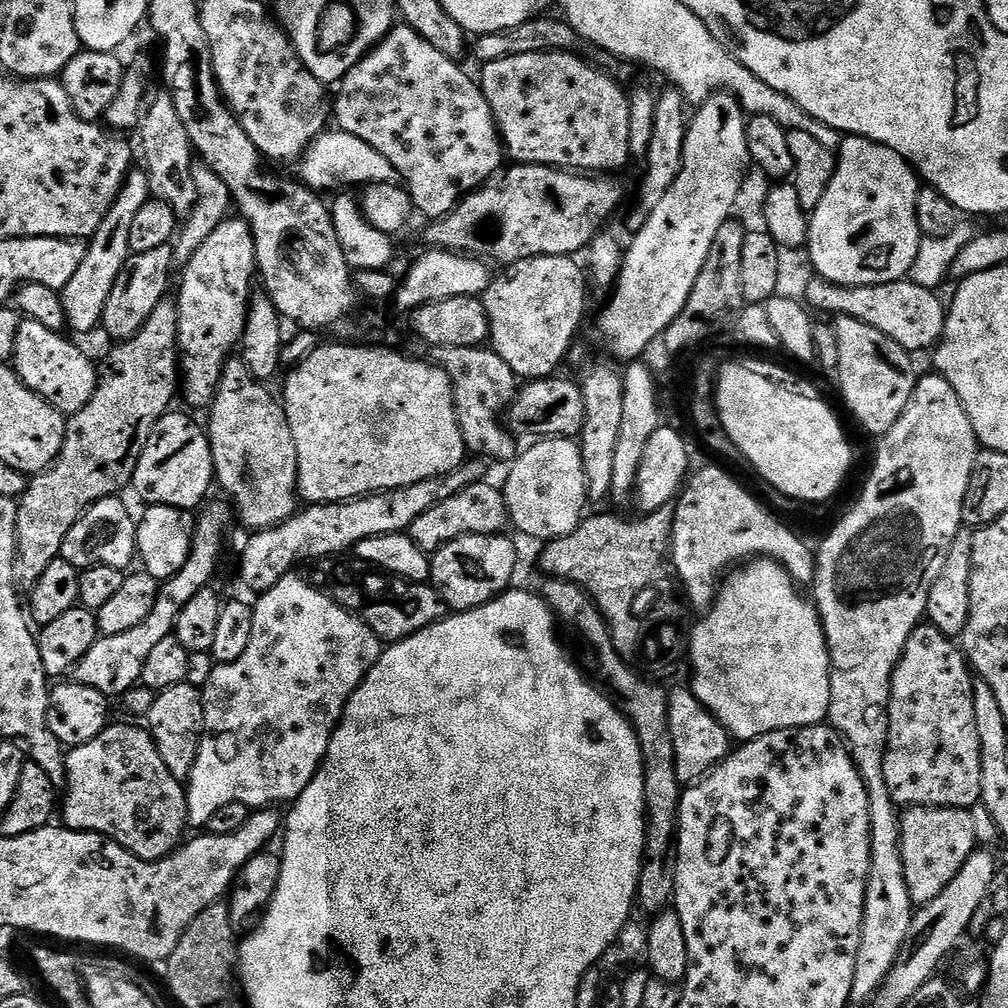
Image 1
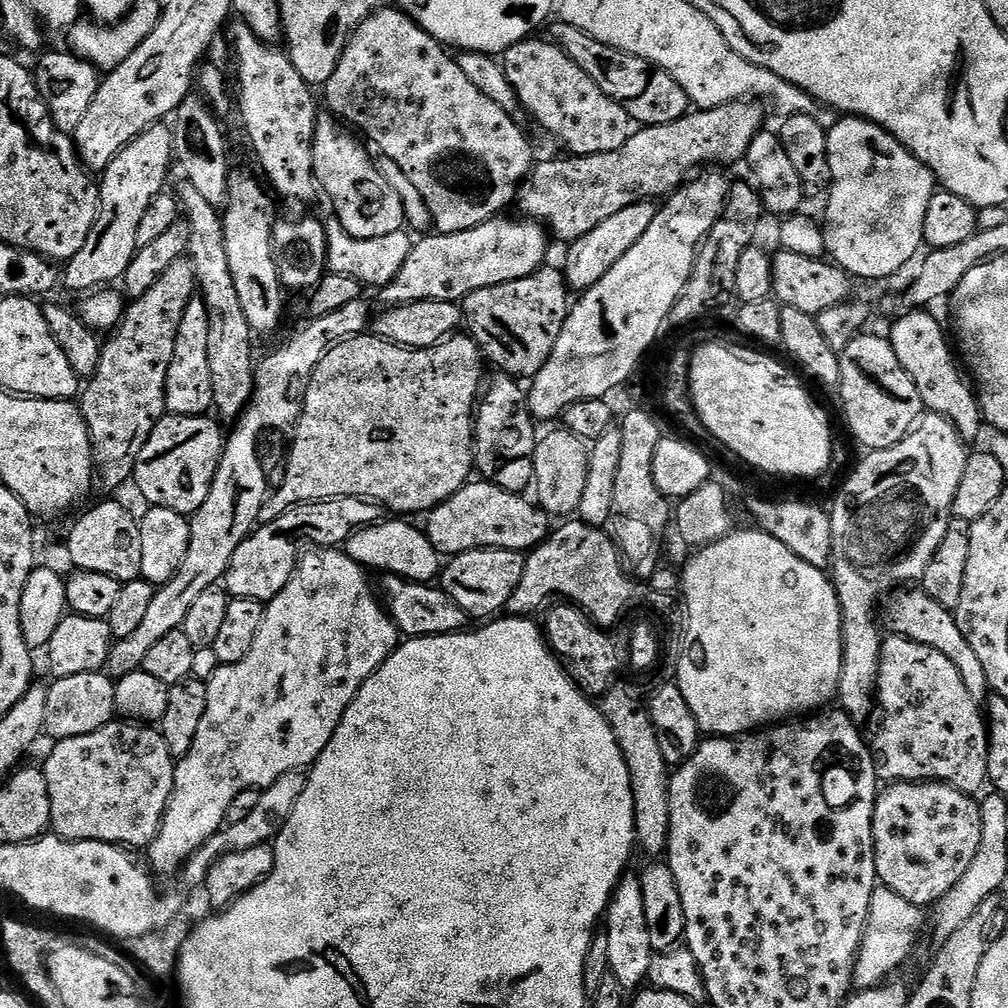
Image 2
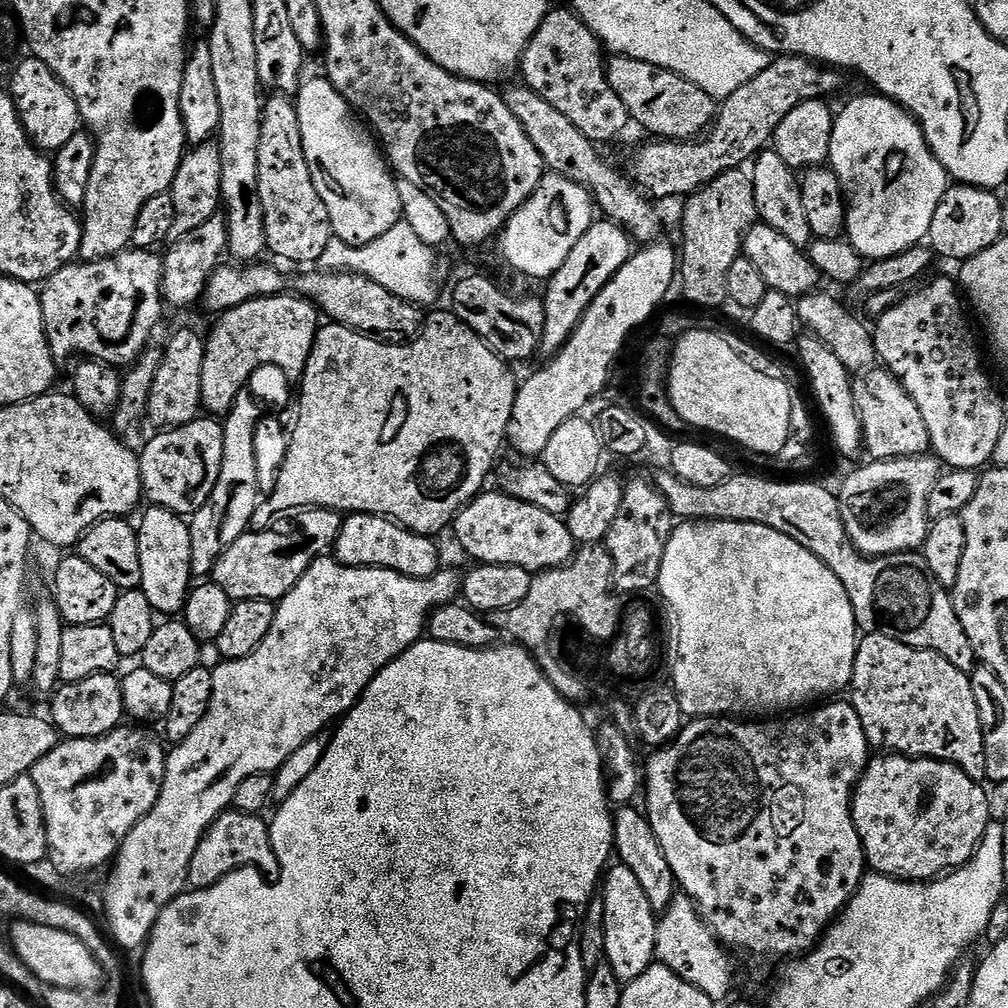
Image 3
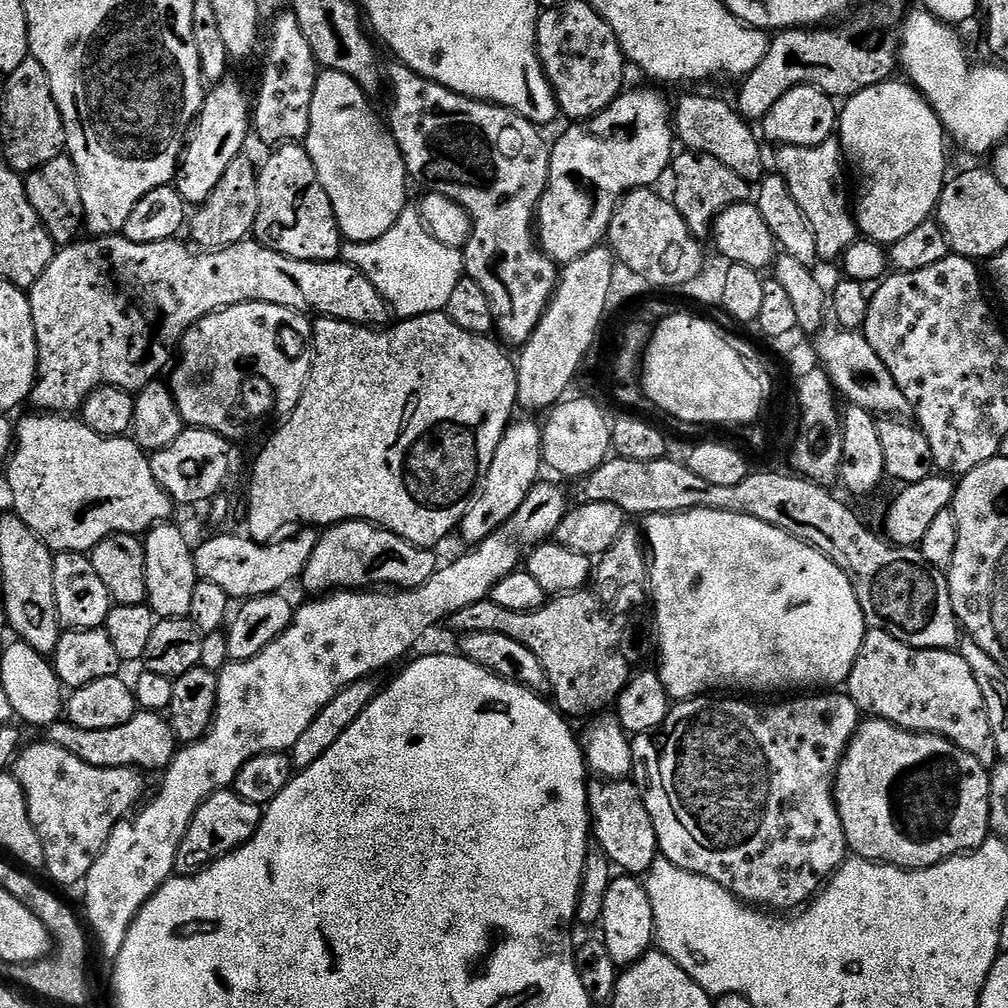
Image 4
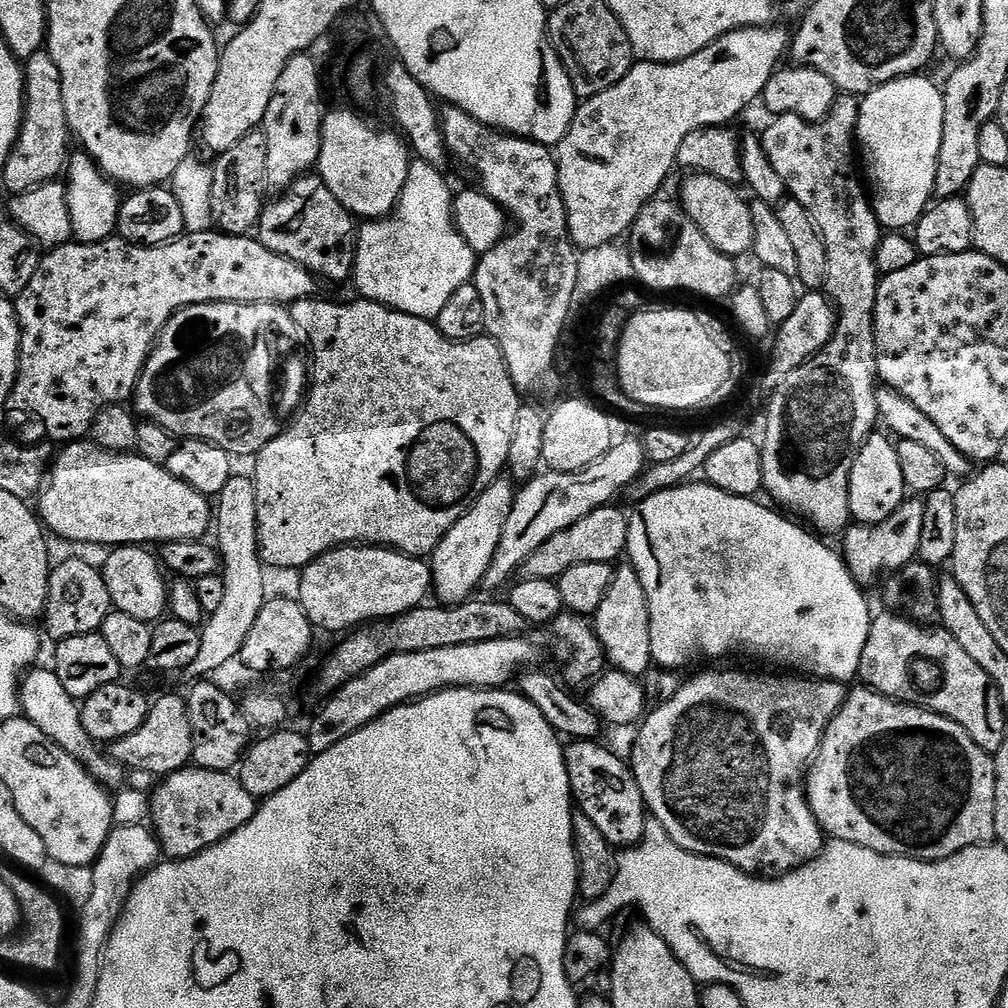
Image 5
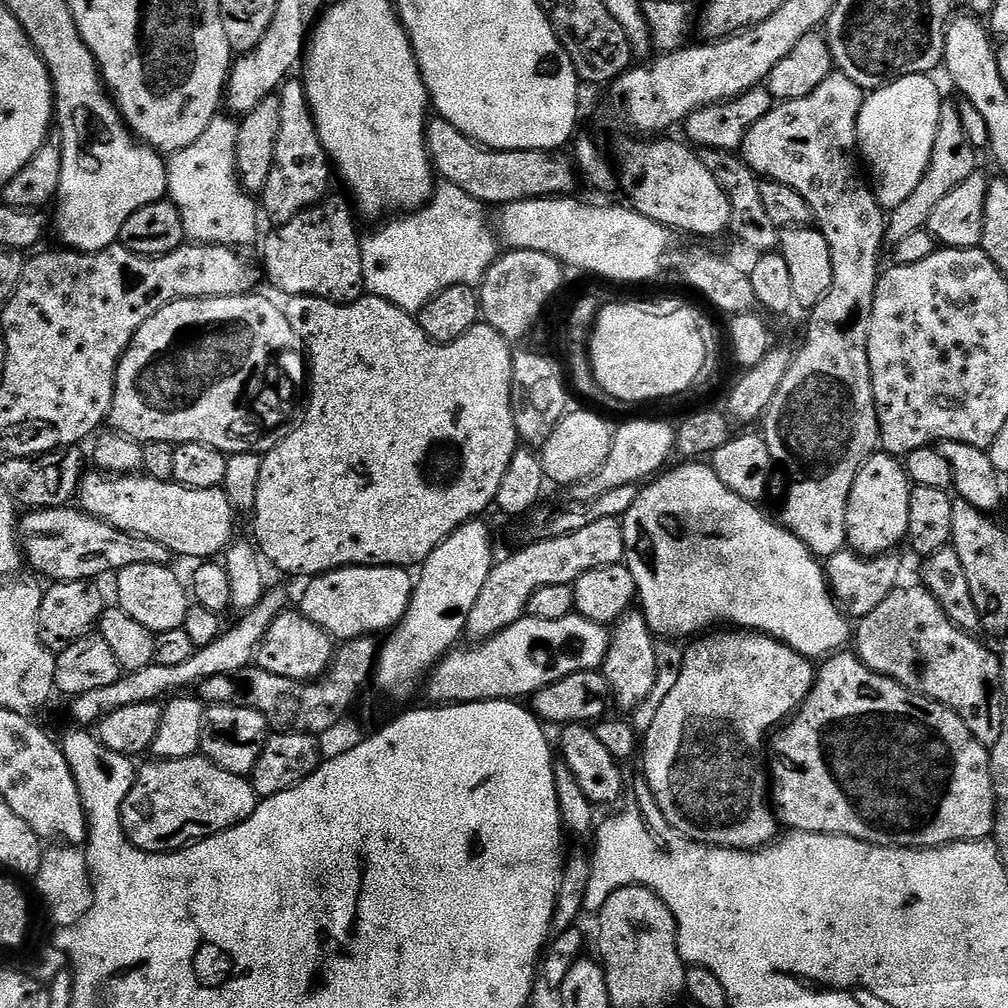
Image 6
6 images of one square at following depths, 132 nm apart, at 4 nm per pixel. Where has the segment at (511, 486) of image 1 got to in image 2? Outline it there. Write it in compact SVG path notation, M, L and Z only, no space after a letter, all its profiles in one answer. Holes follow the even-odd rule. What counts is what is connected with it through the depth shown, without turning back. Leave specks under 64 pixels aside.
M559 430L560 432L552 432L549 436L541 435L539 437L536 453L534 454L534 458L532 461L534 462L534 474L532 475L532 483L534 485L534 493L536 492L536 496L534 495L534 500L539 507L543 508L545 512L548 513L549 517L556 518L556 516L564 516L560 518L568 518L573 514L579 513L580 503L582 502L582 493L586 490L586 474L588 473L588 454L590 451L589 445L585 443L585 441L579 440L575 436L574 433L569 432L567 430Z

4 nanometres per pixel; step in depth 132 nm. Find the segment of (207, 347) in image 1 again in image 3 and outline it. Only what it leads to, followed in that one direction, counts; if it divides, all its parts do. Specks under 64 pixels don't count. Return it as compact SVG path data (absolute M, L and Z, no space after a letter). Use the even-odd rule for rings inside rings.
M180 328L168 340L168 345L163 345L160 365L158 366L158 374L154 374L154 386L150 386L150 402L148 403L148 414L146 417L147 423L153 424L153 429L167 430L177 428L178 426L186 426L190 422L194 422L202 412L202 362L204 361L204 346L206 340L203 335L199 336L196 332L191 332L188 328Z

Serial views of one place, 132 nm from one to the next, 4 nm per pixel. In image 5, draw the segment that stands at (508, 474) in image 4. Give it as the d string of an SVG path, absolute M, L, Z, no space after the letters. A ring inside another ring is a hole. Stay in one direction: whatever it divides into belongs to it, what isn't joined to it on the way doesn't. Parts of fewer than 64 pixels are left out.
M511 479L495 480L476 500L470 509L442 538L430 557L432 570L432 592L439 603L444 606L464 604L477 595L478 589L486 578L486 570L490 570L490 562L494 562L494 554L500 545L506 522L514 510L517 485Z

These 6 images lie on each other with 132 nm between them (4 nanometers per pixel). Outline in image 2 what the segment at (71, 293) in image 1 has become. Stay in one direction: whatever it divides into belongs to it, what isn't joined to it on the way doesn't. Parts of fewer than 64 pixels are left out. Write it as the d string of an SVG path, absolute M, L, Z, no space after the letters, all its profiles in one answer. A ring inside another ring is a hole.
M163 123L148 128L120 151L118 158L114 158L99 177L100 205L96 221L90 230L90 238L86 238L86 246L63 265L62 284L72 292L88 294L123 281L130 262L136 257L142 214L146 214L146 206L165 191L167 184L164 183L171 168L174 168L172 130Z

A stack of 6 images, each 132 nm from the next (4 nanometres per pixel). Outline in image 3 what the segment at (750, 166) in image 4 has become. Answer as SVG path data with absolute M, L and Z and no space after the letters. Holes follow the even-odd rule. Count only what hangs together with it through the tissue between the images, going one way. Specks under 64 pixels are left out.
M615 54L607 57L606 67L610 86L614 90L614 94L618 94L618 98L622 98L622 106L626 106L629 117L635 123L637 120L646 131L653 132L653 137L661 140L695 140L716 119L717 100L710 94L706 94L706 90L702 90L702 86L694 86L694 82L690 82L670 70L659 68L650 62Z

